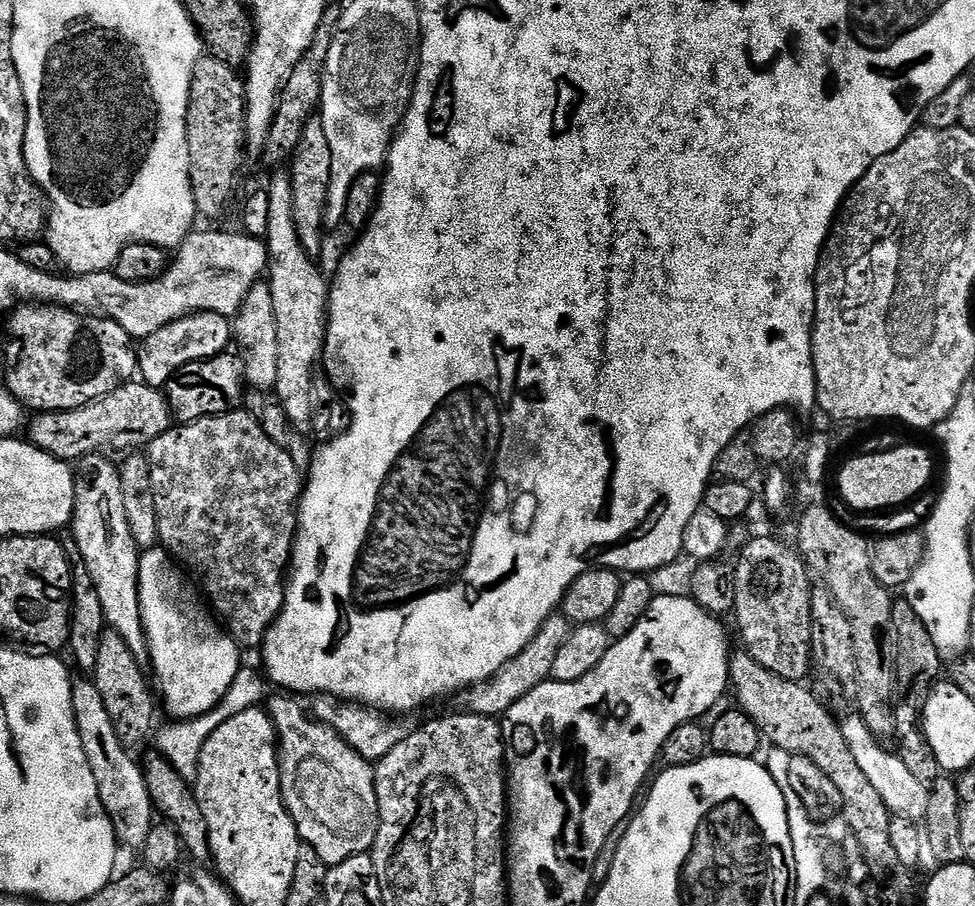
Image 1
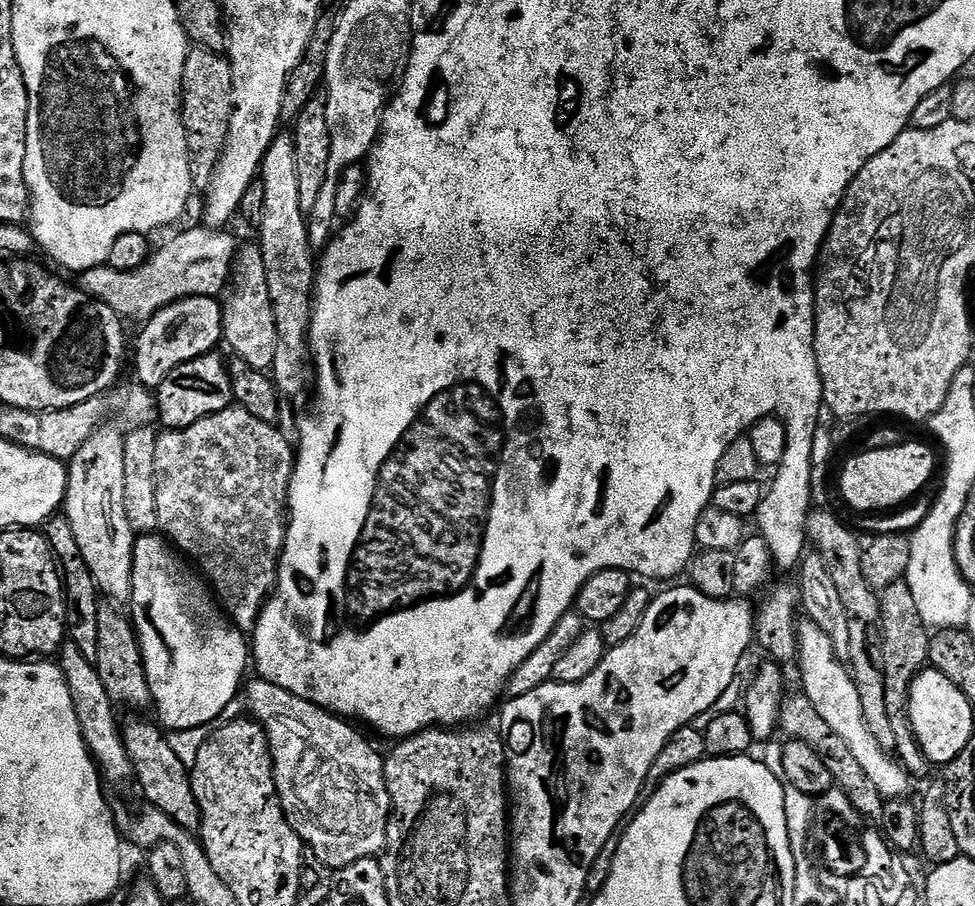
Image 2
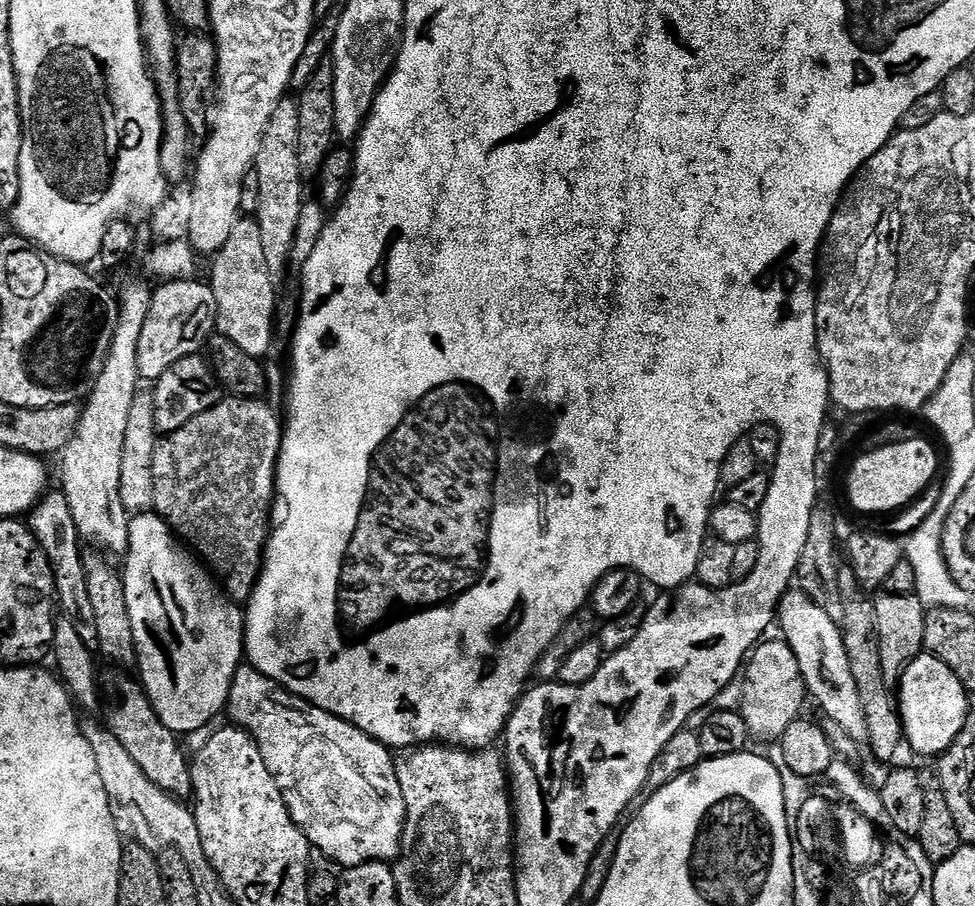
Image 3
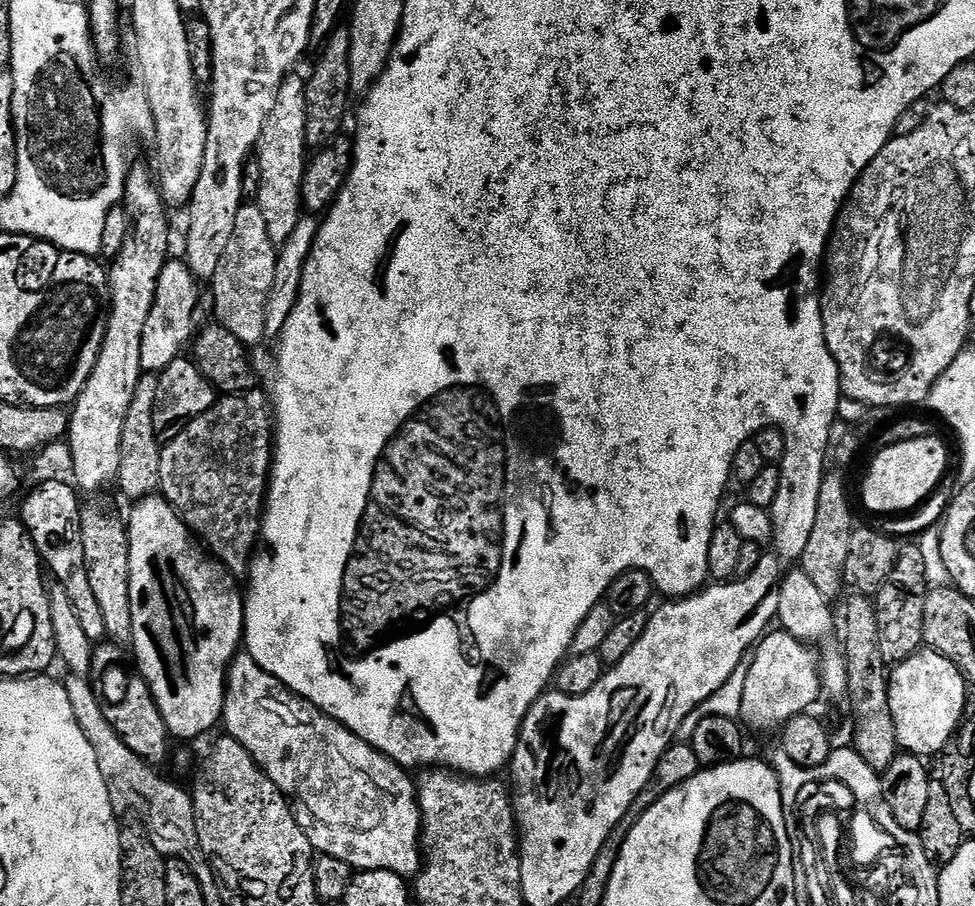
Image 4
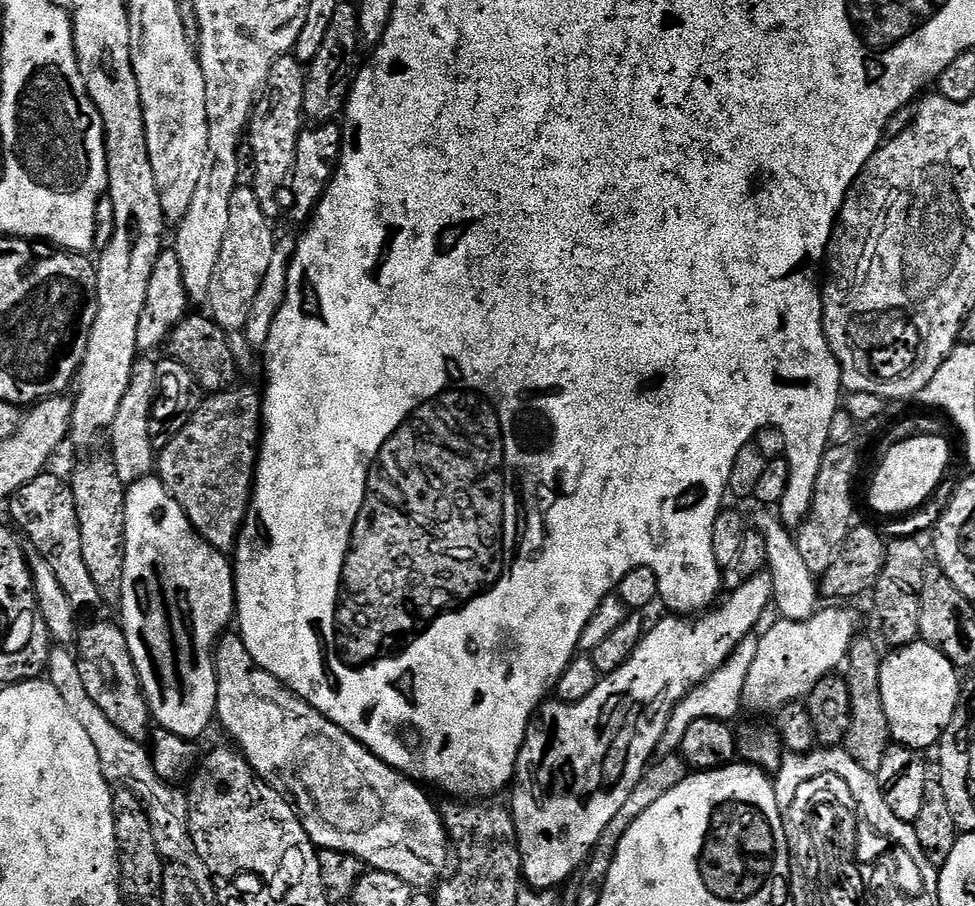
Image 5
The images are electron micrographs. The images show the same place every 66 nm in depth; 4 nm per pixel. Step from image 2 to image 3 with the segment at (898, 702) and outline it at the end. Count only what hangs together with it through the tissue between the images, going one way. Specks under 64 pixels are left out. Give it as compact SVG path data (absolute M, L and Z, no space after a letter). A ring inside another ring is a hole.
M907 562L900 564L886 578L874 596L876 606L876 625L878 626L878 646L882 654L882 678L889 686L899 685L902 674L914 658L925 651L924 635L926 634L926 609L922 598L918 598L918 586L914 570Z

